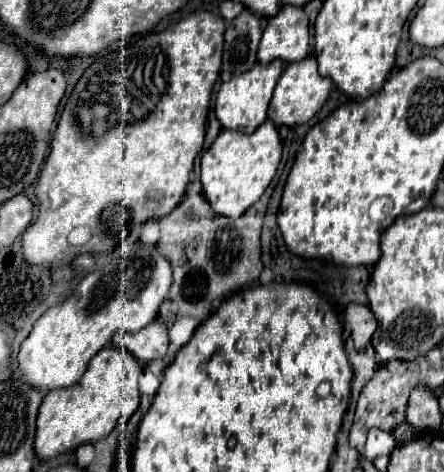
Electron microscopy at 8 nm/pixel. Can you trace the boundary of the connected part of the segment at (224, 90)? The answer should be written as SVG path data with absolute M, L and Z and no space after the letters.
M281 61L269 63L269 65L257 63L251 71L223 83L215 101L215 117L219 119L223 129L233 129L233 131L251 135L251 131L255 131L267 119L267 107L271 103L273 89L277 85L277 79L281 77L281 71L283 71Z

